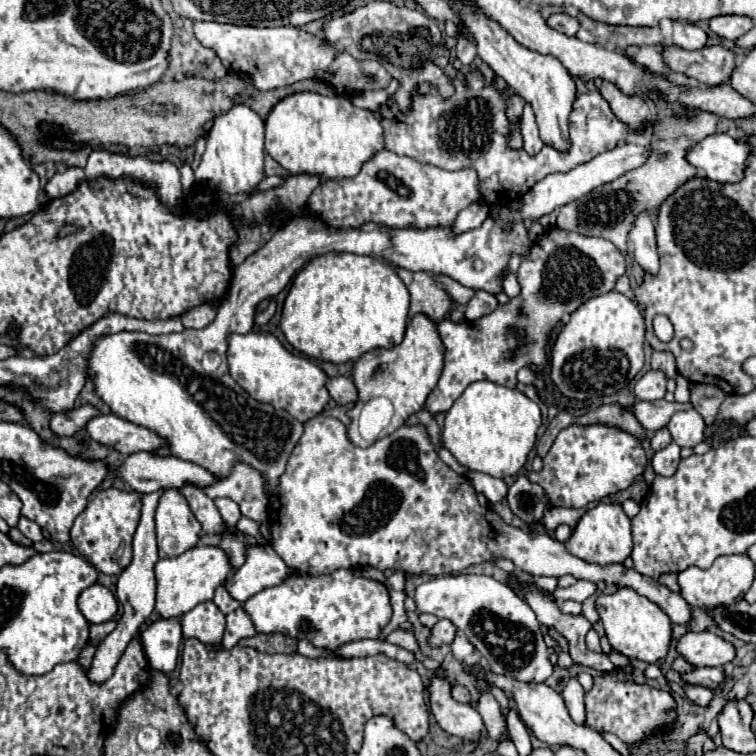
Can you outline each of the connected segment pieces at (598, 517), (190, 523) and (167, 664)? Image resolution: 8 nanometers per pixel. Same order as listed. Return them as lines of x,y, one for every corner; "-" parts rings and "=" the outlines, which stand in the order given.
598,504
588,510
572,536
566,542
570,554
596,564
622,564
632,554
632,536
630,536
630,518
624,514
620,504
=
164,488
164,496
156,506
156,534
160,558
180,556
196,546
202,526
194,518
188,502
178,488
=
160,618
140,634
144,654
154,670
168,674
176,668
180,638
182,638
182,630
176,618
170,620

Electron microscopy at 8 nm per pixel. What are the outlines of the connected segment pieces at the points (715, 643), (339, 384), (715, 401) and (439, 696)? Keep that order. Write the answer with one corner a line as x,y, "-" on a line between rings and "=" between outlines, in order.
688,630
676,646
678,654
692,666
724,666
734,658
734,646
712,632
=
336,376
336,378
328,378
328,394
332,396
332,400
340,406
352,404
356,402
356,388
352,384
352,378
348,376
=
696,384
692,390
692,398
690,404
694,406
694,410
698,410
704,418
704,422
710,426
718,414
720,404
724,402
724,392
716,386
710,384
=
434,672
426,690
430,692
430,710
442,730
468,740
484,736
480,714
470,704
460,704
452,698
452,684
444,672

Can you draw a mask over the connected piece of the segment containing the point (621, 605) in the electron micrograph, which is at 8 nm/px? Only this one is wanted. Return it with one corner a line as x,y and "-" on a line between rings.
620,588
614,594
600,594
596,598
596,610
600,620
604,622
606,636
612,648
628,658
636,658
642,662
656,662
666,656
668,644
672,638
670,618
648,598
636,594
632,588

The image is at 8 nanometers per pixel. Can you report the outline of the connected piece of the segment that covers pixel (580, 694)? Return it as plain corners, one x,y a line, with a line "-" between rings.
570,680
562,694
564,694
564,700
566,700
566,706
568,706
568,712
570,712
572,720
576,724
584,724
586,708
584,708
584,690
582,690
580,682
578,680

